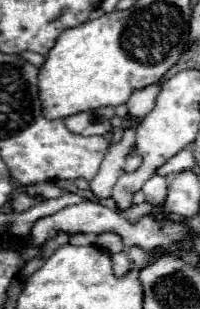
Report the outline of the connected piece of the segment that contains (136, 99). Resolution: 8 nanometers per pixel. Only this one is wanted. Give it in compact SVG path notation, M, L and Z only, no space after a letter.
M159 84L147 86L143 90L135 90L135 94L131 94L131 98L127 102L131 116L135 116L137 120L143 120L143 116L149 114L151 108L155 106L157 94L159 94Z

